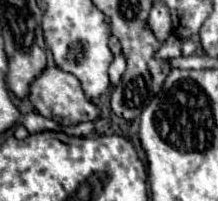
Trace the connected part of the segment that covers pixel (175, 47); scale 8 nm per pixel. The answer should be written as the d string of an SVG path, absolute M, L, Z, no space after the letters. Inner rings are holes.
M170 34L164 42L164 46L156 52L156 56L160 56L160 58L178 58L178 56L182 56L182 40L176 38L174 34Z

